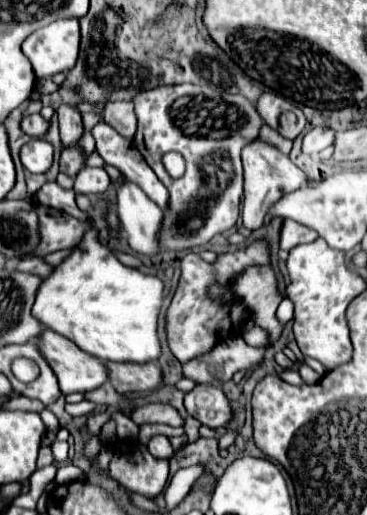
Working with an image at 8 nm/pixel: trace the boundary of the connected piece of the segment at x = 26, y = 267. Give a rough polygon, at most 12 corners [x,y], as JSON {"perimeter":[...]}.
{"perimeter":[[24,257],[16,271],[48,277],[52,267],[40,257]]}

